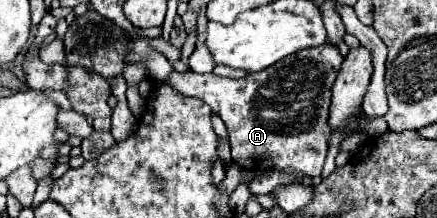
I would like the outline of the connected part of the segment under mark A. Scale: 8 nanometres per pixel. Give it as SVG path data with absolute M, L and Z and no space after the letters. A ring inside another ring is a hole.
M325 43L323 47L311 47L307 51L297 51L295 55L289 55L287 59L281 59L277 65L271 65L259 73L247 73L243 79L229 79L219 77L215 73L197 75L193 71L187 73L171 73L171 85L179 89L187 97L203 99L213 113L217 113L229 131L231 141L231 155L233 163L243 169L293 169L297 173L317 177L321 175L323 161L327 157L329 149L329 137L333 129L329 127L329 103L331 103L331 85L341 69L343 57L337 51L337 47L329 47Z

